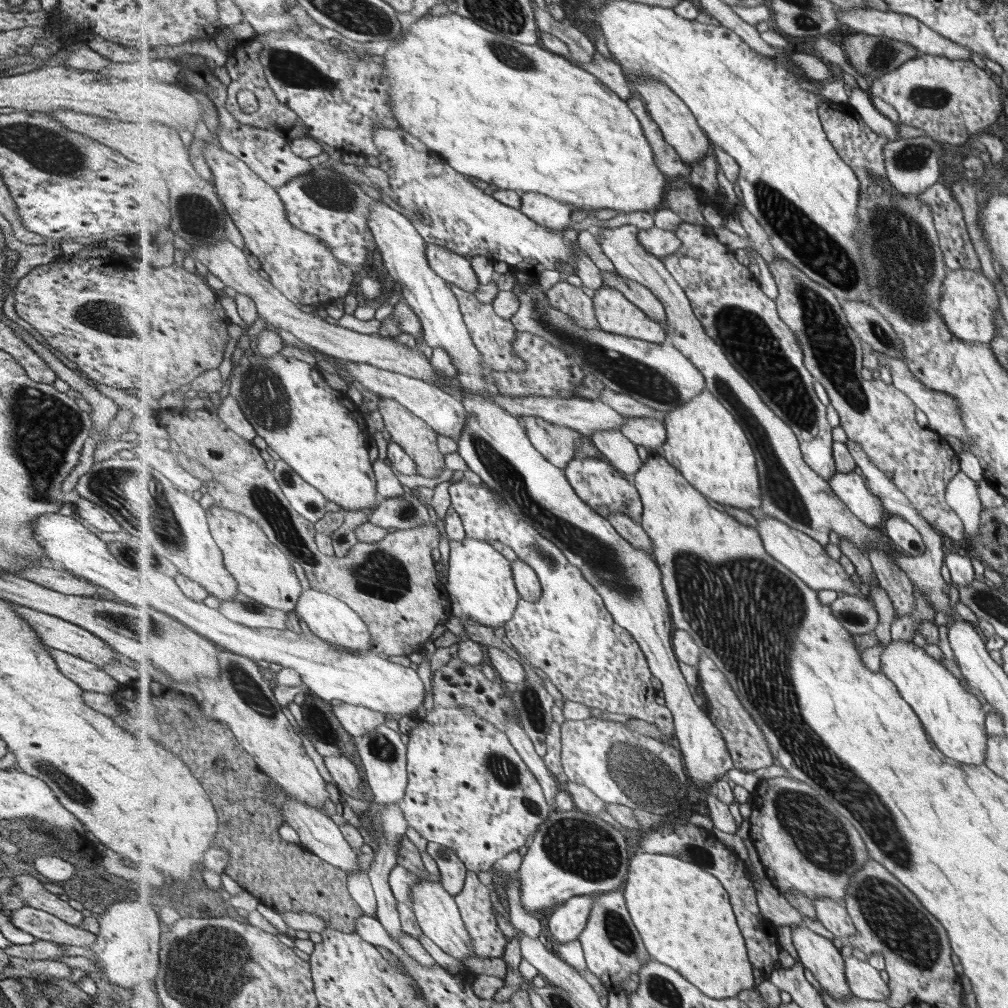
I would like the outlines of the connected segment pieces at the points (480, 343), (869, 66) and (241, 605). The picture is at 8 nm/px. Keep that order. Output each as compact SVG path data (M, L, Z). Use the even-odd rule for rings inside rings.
M453 283L450 284L453 292L458 296L467 326L470 328L471 338L484 358L486 372L493 371L524 371L526 361L515 352L515 340L518 339L518 330L513 320L507 320L498 315L492 303L485 304L472 292L467 292Z
M856 32L843 40L847 62L867 82L873 82L913 60L921 52L909 42Z
M241 593L231 601L219 601L218 610L225 613L228 619L253 628L285 630L289 620L289 614L284 610L265 606L258 600Z

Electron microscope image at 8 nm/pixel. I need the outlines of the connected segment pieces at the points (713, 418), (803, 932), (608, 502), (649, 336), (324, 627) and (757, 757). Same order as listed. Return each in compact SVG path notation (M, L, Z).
M709 389L691 402L665 413L668 437L660 453L678 468L707 498L724 505L751 510L762 508L758 457L737 417Z
M804 924L791 926L791 936L800 962L824 990L838 998L854 996L847 980L845 960L831 940L809 930Z
M593 457L575 458L564 471L567 480L570 481L571 486L578 495L587 504L591 505L591 508L594 508L598 513L602 513L604 517L614 514L614 512L620 512L636 518L638 522L641 520L644 504L640 492L634 486L632 478L626 477L622 471L616 469L607 460Z
M603 287L591 293L598 319L605 331L651 343L668 342L667 328L633 304L620 290Z
M313 588L304 590L295 611L319 638L336 646L342 646L346 650L372 650L374 646L374 637L363 617L331 593L319 592Z
M704 652L697 668L699 683L707 699L706 711L717 729L723 733L735 768L741 771L753 772L759 770L759 768L769 768L769 766L775 765L775 756L771 754L771 748L765 733L759 728L759 724L753 720L753 716L747 712L747 708L743 708L739 696L735 694L727 676L723 674L723 669L720 669L717 663Z

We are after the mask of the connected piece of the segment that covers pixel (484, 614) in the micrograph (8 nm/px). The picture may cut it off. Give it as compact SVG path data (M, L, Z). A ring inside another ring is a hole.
M471 539L450 540L449 569L446 583L446 591L452 602L452 616L458 616L463 620L468 618L475 620L483 626L499 628L506 626L518 610L520 594L515 582L512 563L487 541Z

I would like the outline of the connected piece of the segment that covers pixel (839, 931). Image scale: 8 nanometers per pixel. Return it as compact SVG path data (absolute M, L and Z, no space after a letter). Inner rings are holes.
M820 896L814 903L819 922L833 935L846 941L849 936L857 934L854 920L843 902L837 902L828 896Z

